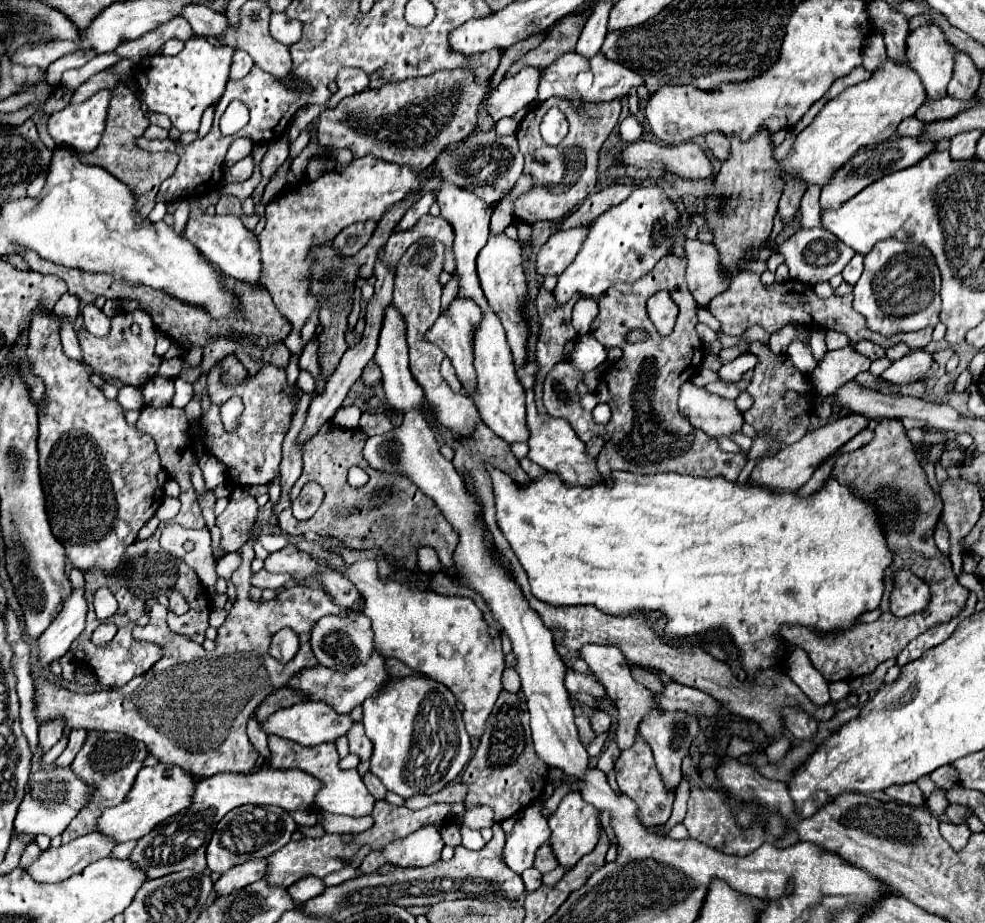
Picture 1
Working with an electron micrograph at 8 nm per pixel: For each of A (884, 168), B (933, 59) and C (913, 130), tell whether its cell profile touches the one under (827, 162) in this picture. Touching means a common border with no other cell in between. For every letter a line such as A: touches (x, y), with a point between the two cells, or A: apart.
A: touches (854, 154)
B: touches (919, 77)
C: touches (900, 122)

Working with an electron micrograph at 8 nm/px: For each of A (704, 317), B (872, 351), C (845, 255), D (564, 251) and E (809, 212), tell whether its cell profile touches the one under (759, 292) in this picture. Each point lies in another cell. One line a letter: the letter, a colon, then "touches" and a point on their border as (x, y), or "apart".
A: touches (714, 317)
B: touches (873, 342)
C: touches (801, 281)
D: apart
E: apart

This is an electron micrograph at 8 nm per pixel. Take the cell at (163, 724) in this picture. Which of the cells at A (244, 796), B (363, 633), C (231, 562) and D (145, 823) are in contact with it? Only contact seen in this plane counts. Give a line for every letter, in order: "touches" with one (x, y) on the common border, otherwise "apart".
A: touches (227, 771)
B: touches (312, 630)
C: touches (235, 569)
D: touches (181, 768)

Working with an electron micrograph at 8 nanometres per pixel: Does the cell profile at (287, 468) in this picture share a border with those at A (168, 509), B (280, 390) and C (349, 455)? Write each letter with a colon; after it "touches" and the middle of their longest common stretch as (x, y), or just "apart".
A: apart
B: touches (282, 445)
C: touches (299, 475)

